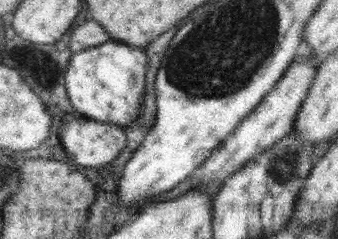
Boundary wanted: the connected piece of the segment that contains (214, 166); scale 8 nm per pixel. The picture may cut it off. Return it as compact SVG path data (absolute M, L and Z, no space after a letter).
M310 58L297 61L293 68L284 72L282 79L274 86L270 93L260 102L260 105L245 117L240 125L225 138L206 161L194 171L190 180L200 175L202 183L220 183L238 168L241 168L248 160L254 159L261 151L273 146L281 137L284 137L293 129L293 123L297 118L297 113L301 108L302 102L306 99L308 90L312 87L317 66Z

